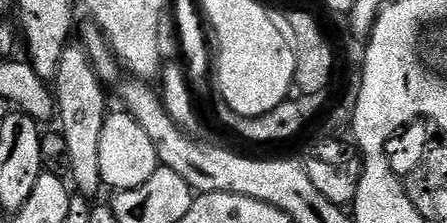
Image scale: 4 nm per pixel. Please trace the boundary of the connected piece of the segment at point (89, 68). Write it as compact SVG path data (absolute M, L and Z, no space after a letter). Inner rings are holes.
M80 46L63 50L57 76L51 84L55 89L55 120L61 123L61 136L65 139L65 152L69 155L69 168L73 171L72 187L77 187L76 191L80 195L93 198L103 188L99 170L99 134L103 134L103 122L107 115L106 85L99 79L89 56Z

